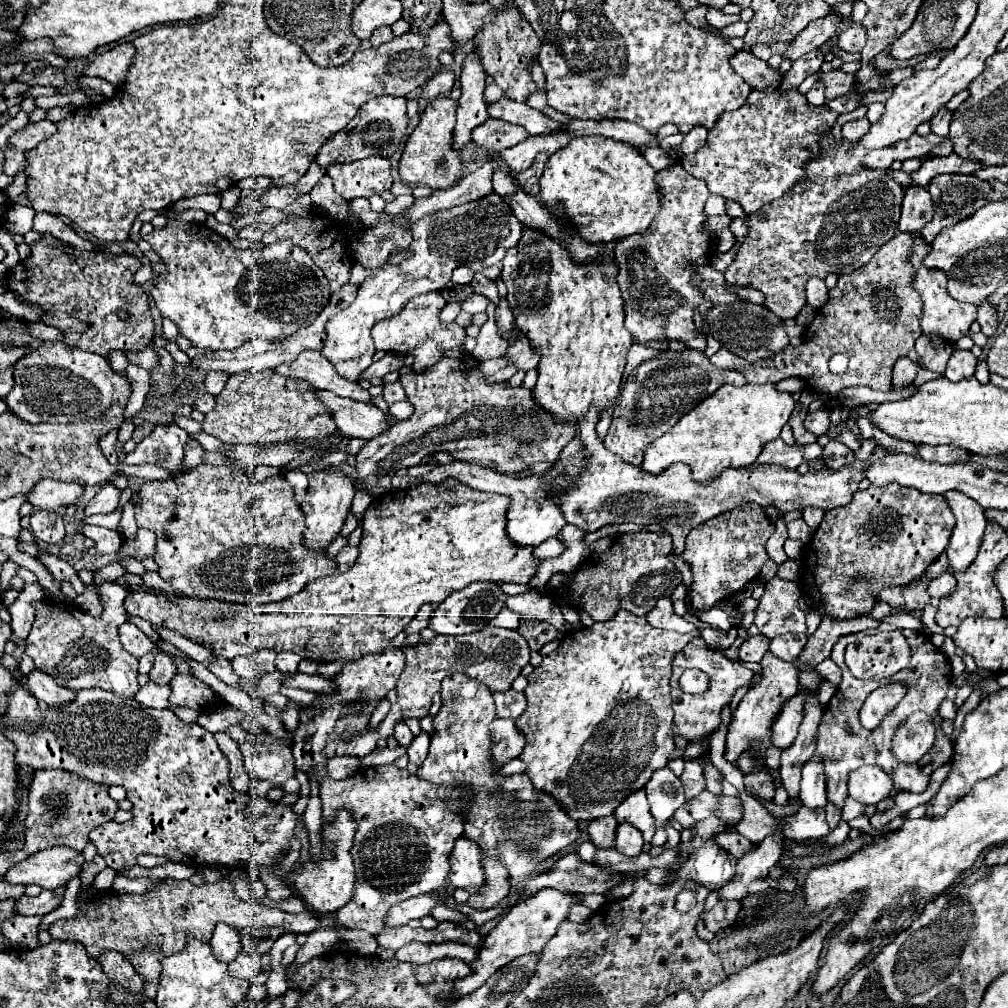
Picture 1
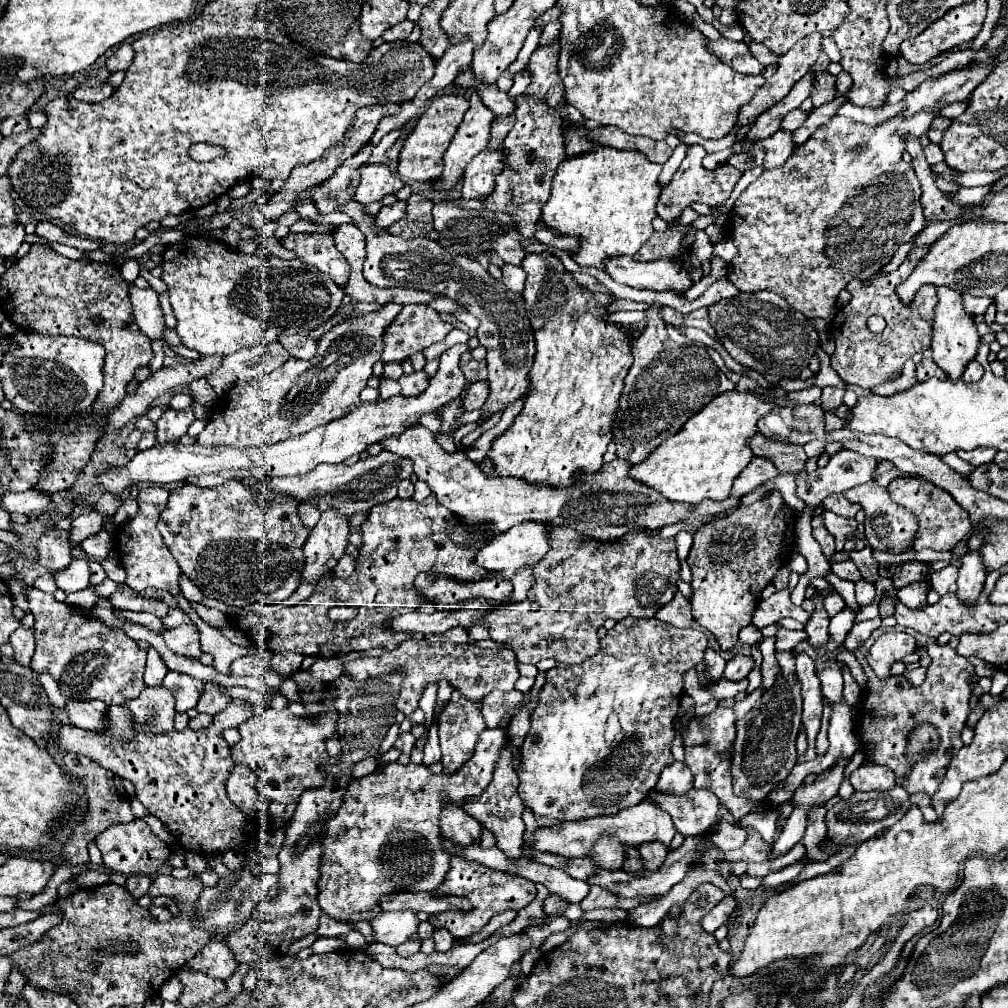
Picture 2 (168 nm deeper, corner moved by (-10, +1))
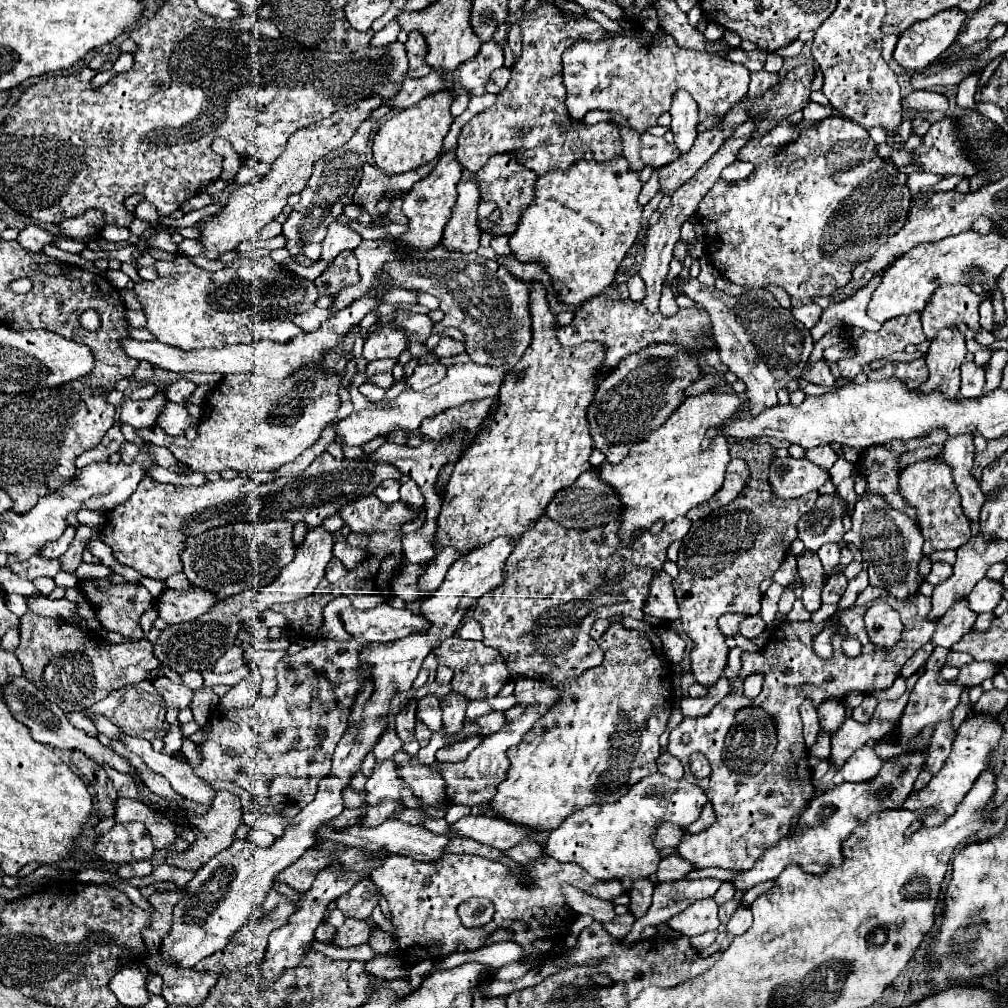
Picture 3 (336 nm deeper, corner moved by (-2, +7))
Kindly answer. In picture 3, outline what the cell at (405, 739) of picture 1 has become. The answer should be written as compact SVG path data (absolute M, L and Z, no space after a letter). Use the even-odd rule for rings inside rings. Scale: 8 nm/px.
M388 729L388 731L384 731L378 745L374 747L374 755L378 761L384 761L384 759L390 759L400 747L402 747L402 741L400 741L398 733L394 729Z

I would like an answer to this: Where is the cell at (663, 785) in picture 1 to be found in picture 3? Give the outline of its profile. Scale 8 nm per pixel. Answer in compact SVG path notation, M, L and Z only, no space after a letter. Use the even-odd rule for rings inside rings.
M662 753L662 755L658 757L656 765L658 765L658 771L664 773L666 777L670 777L670 779L682 779L682 777L684 777L682 763L680 763L676 757L672 757L670 753Z

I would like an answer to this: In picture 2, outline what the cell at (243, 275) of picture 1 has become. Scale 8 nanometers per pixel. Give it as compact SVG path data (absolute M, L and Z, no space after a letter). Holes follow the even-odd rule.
M190 235L178 243L166 245L162 253L162 281L168 287L172 311L176 317L176 333L188 349L198 351L200 355L230 355L244 347L268 345L280 335L308 333L322 327L340 307L342 289L314 265L304 263L302 259L278 259L276 255L262 257L258 253L244 255L226 249L224 243Z

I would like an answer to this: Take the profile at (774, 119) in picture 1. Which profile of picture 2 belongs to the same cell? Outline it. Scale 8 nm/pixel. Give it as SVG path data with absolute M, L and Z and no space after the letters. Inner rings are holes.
M776 131L772 137L768 137L764 141L756 141L752 147L748 147L746 141L734 145L734 151L750 151L750 149L766 149L766 157L764 157L764 167L766 169L780 167L794 151L792 133Z

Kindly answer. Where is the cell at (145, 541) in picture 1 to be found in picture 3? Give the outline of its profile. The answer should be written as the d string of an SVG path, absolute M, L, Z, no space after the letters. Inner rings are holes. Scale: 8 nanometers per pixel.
M328 451L316 457L300 475L278 477L270 483L254 483L250 477L236 477L232 481L220 479L200 487L182 487L158 483L150 477L138 485L126 505L114 507L106 513L102 541L114 551L114 557L140 571L146 577L166 581L170 575L182 571L182 541L188 535L198 535L206 529L236 523L236 521L304 521L308 527L320 525L326 517L336 515L344 505L358 501L358 497L372 495L386 479L400 479L402 473L386 461L370 459L342 459L336 461Z

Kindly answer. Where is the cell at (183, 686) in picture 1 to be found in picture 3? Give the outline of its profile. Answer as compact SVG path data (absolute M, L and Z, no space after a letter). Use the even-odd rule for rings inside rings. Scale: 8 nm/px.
M158 677L152 683L166 701L166 721L170 725L178 723L178 713L190 705L194 691L190 687L186 687L184 683L172 683L166 677Z

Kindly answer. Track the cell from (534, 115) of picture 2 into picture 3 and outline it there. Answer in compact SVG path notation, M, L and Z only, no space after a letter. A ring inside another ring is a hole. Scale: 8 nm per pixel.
M496 153L494 157L488 159L488 163L478 171L478 183L480 183L480 195L484 201L494 201L498 205L498 209L502 211L502 217L498 223L490 223L490 221L480 221L480 229L490 231L494 235L512 235L518 229L520 217L522 217L522 209L526 209L532 201L534 201L534 185L536 185L538 175L530 173L530 169L526 169L520 159L518 153Z

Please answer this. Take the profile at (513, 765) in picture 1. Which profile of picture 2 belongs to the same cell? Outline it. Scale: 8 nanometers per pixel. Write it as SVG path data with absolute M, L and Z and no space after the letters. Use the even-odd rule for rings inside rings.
M506 743L506 751L502 751L502 759L498 759L498 767L494 769L494 777L492 777L490 785L486 787L486 791L482 795L478 795L478 799L466 799L462 809L494 833L498 849L502 849L508 857L520 857L522 855L522 837L524 837L526 827L522 821L524 805L522 805L522 799L516 791L518 789L518 775L514 771L512 759L514 759L514 755L510 751L510 743Z

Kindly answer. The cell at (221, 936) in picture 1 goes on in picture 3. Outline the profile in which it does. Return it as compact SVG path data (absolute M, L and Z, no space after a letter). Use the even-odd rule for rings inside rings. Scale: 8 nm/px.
M158 951L146 959L146 965L164 979L162 997L170 1005L192 1005L198 1007L210 993L210 989L220 979L218 973L184 969L180 965L168 963L168 959Z

